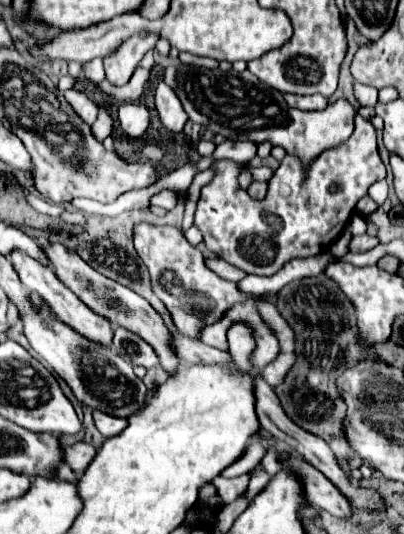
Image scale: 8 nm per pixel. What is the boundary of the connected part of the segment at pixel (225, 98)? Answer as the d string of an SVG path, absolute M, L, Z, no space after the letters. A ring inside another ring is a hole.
M168 66L164 82L174 88L192 122L202 124L228 140L254 140L258 144L270 140L274 146L282 146L288 154L302 160L306 170L318 154L342 144L354 132L356 110L346 98L328 104L320 112L302 112L290 108L284 102L282 92L266 86L248 70L222 72L220 68L206 70L198 66L182 66L182 70L178 70L176 66Z

